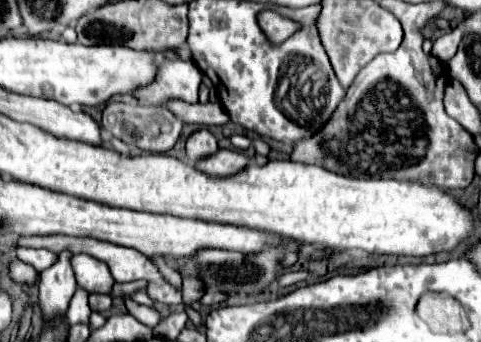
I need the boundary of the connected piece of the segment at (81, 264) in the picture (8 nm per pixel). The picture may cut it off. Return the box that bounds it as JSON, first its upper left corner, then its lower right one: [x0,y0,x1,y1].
[71,254,113,292]

